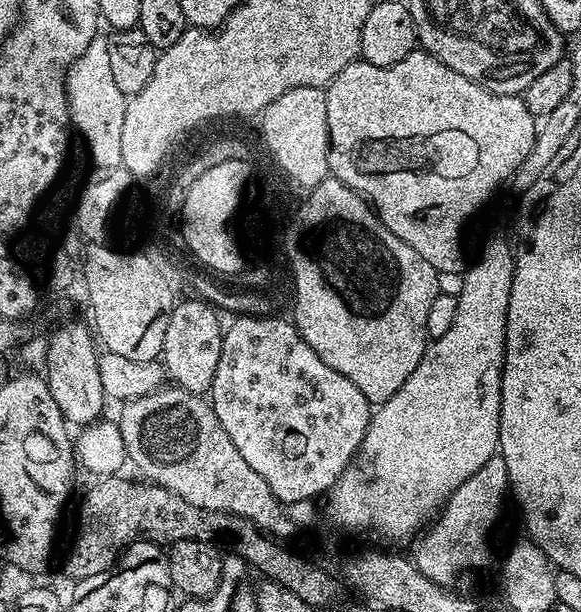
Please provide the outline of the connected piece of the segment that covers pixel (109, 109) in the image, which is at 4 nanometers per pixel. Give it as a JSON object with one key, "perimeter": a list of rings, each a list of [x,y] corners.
{"perimeter":[[[104,37],[91,41],[88,51],[85,52],[76,68],[77,76],[74,79],[72,76],[71,86],[68,88],[69,117],[76,134],[78,131],[89,146],[89,155],[93,158],[94,168],[121,165],[123,153],[123,113],[127,97],[119,93],[113,80],[109,44],[110,40]]]}

